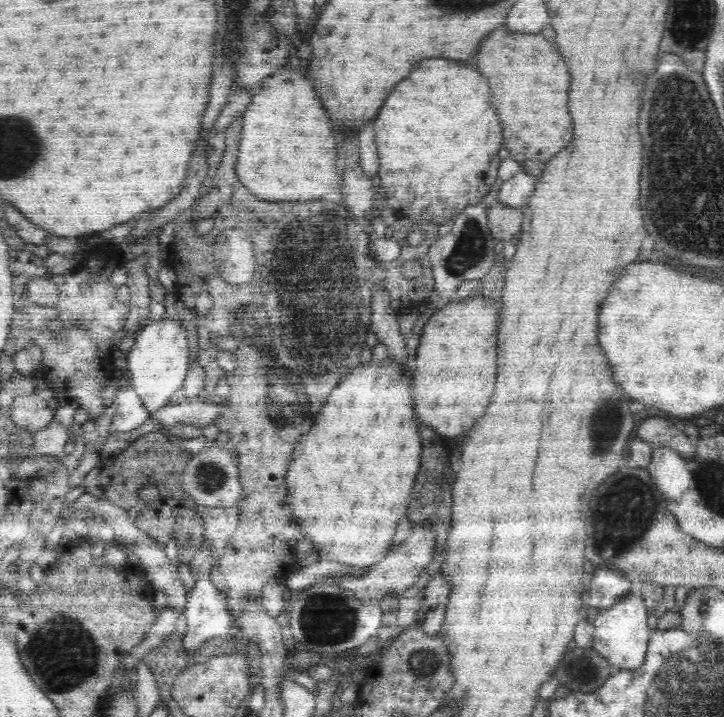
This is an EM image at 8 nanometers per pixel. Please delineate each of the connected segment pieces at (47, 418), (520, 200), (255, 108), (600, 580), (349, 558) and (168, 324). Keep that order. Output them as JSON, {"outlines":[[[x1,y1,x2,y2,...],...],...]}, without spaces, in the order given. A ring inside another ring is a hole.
{"outlines":[[[18,395,11,402,11,419,22,428,35,433,46,428,55,416,44,399,39,395]],[[524,170,511,179,499,183,496,190,498,191,497,200,502,205,508,205,514,208,524,208,528,204,530,196,533,195,536,180]],[[284,68,267,76,252,91,252,102,242,113,242,138,239,140,236,171,239,182,252,194,269,201,305,201,320,198,328,192,341,193,340,170,336,168,338,144,330,118,320,104,315,88,296,70]],[[598,570,592,572,592,582,588,588,589,604,599,610,608,608,627,596,632,587,632,581,621,571]],[[384,359,378,362,368,362,365,364,360,364,353,368,350,371,350,376,346,375,346,378,342,378,339,383,333,388,332,392,328,395,328,398,325,400,323,407,319,410,317,415,315,416,315,420,313,422,312,428,301,436,301,439,297,442,296,446,293,450,292,460,288,463,286,467,286,475,285,475,285,487,287,488,287,501,289,502,289,506,292,510,292,515,298,521,298,525,302,528,302,533,306,536,306,539,312,541,314,545,314,552,318,553,320,560,326,560,332,562,342,562,342,564,347,564,353,566,355,568,368,568,374,564,378,564,384,556,388,555,388,552,393,548,393,538,398,530,398,522,404,518,404,514,406,514,406,508,408,508,408,504,410,504,410,494,412,494,412,488,414,488,414,482,416,482,416,474,418,474,418,468,420,468,420,454,422,454,422,446,420,446,420,434,418,434,418,428,416,428,416,422,414,422,414,410,412,410,412,394,410,394,410,380,412,380,412,372,404,372,404,370,412,370,412,369,402,369,406,368,406,366,400,366,397,362,392,362,389,359]],[[163,318,150,320,139,330,136,339,127,354,129,370,128,384,136,390,142,404,150,414,156,414,160,408,169,404,176,390,182,388,188,373,188,334,179,320]]]}

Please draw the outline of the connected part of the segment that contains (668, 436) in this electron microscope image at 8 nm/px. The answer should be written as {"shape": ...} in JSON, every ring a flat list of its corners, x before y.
{"shape":[[648,417,636,430,636,438,649,442,653,447,668,447,679,452,680,456,690,459,695,449,695,440,674,426,672,419,662,417]]}

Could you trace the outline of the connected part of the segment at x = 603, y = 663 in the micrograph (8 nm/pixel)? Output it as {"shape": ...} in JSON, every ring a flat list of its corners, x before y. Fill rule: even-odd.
{"shape":[[576,646,564,654,558,668,553,670,552,678,557,678,571,691,591,693,604,684,613,670,612,665,593,648,584,649]]}

